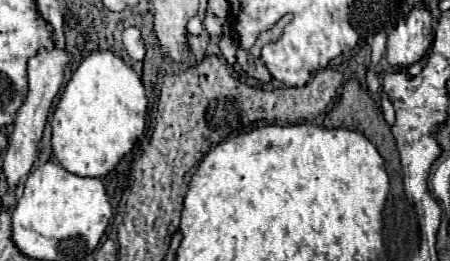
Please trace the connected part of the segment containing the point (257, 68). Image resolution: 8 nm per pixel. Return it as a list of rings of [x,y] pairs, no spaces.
[[[237,43],[237,63],[243,67],[243,71],[247,71],[251,77],[259,79],[259,81],[269,81],[271,75],[267,71],[267,67],[263,65],[261,57],[259,57],[259,49],[249,49],[245,51],[239,43]]]

